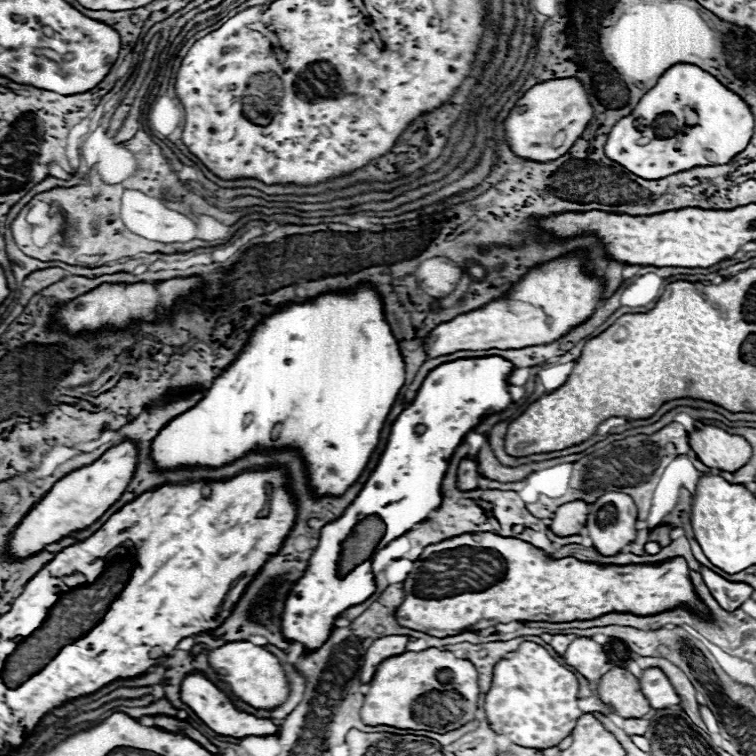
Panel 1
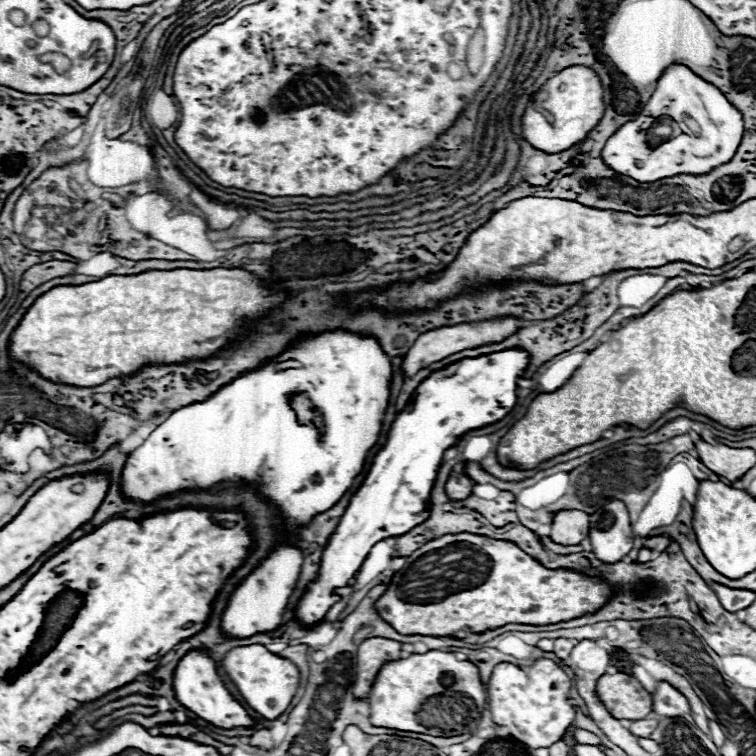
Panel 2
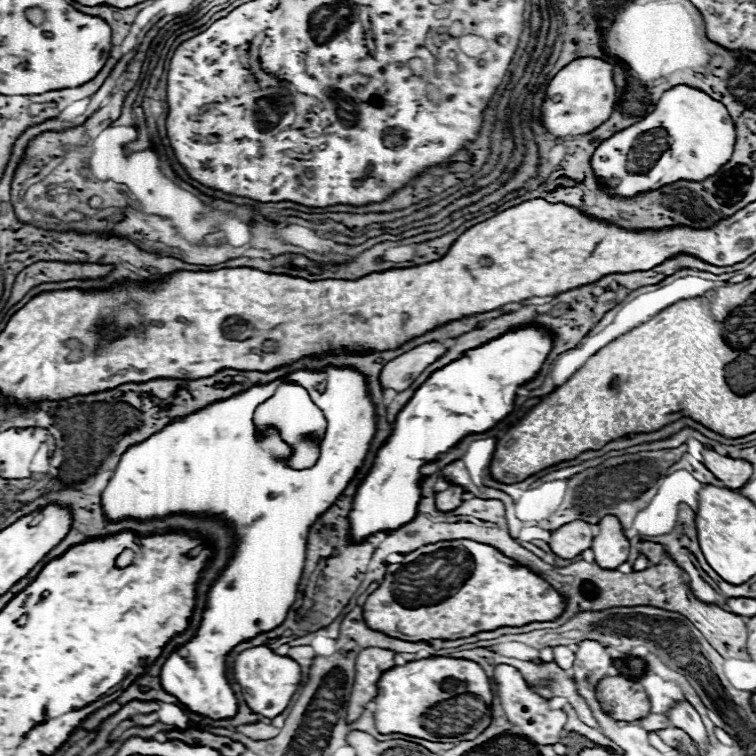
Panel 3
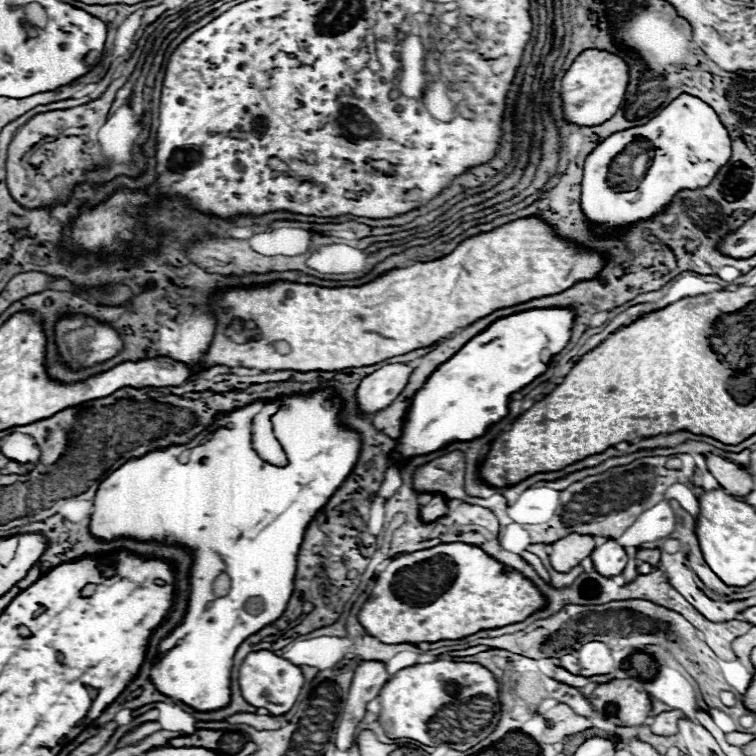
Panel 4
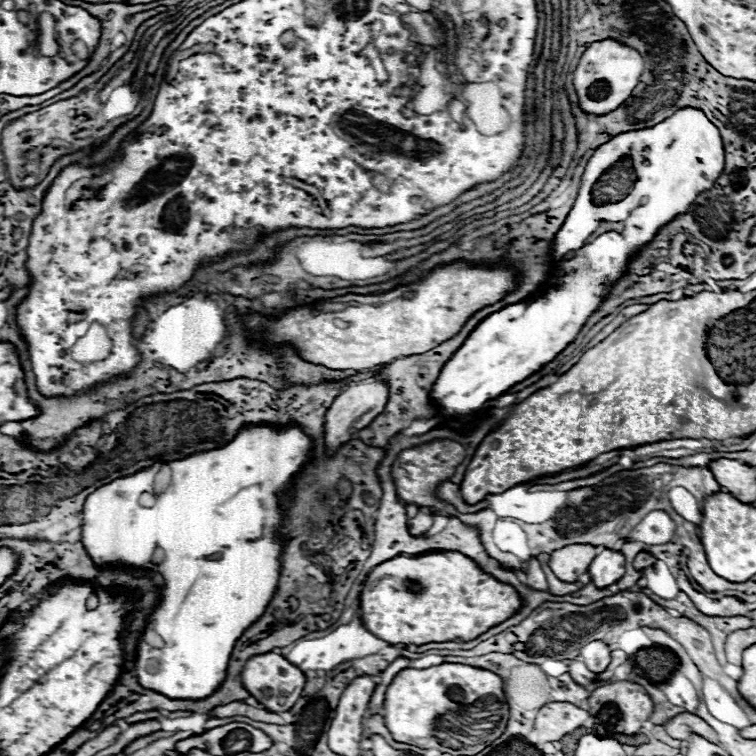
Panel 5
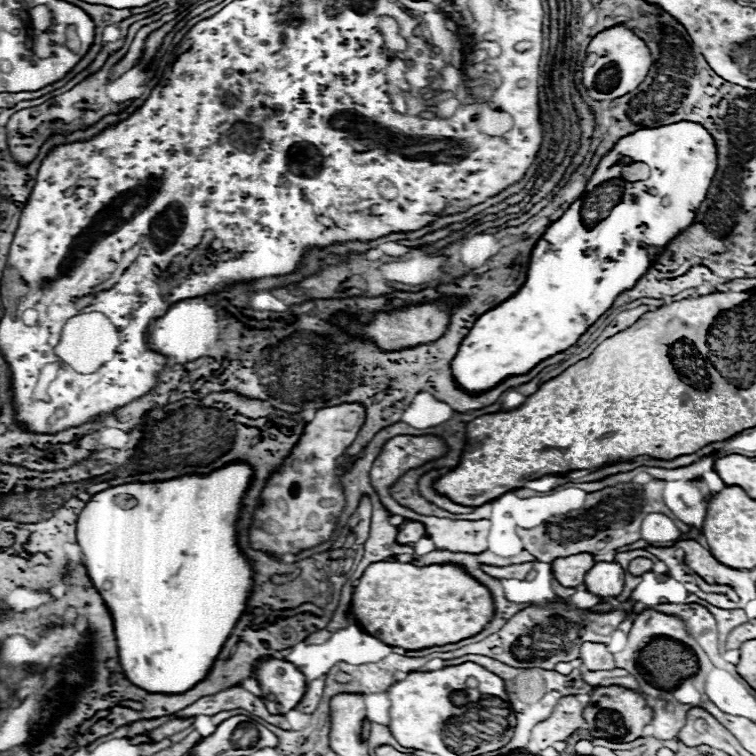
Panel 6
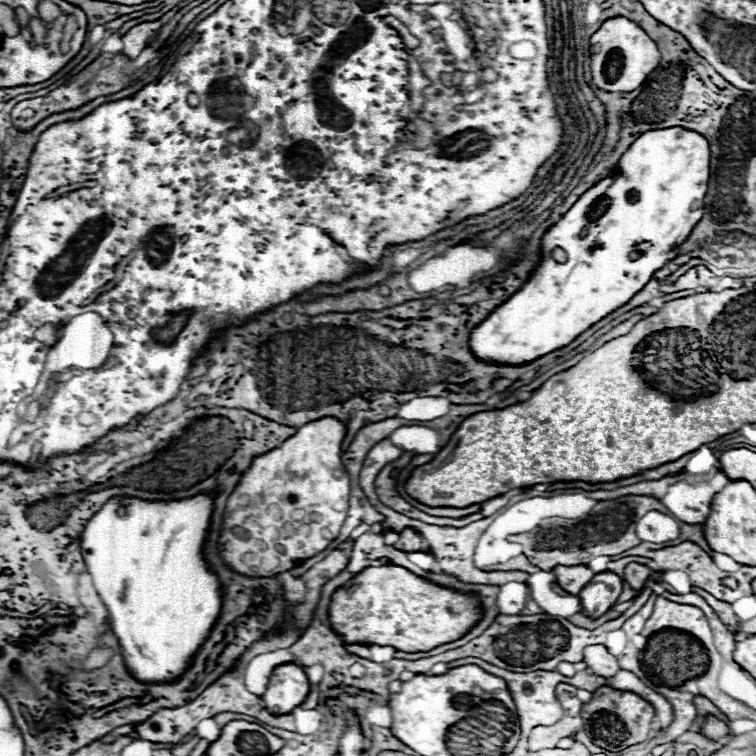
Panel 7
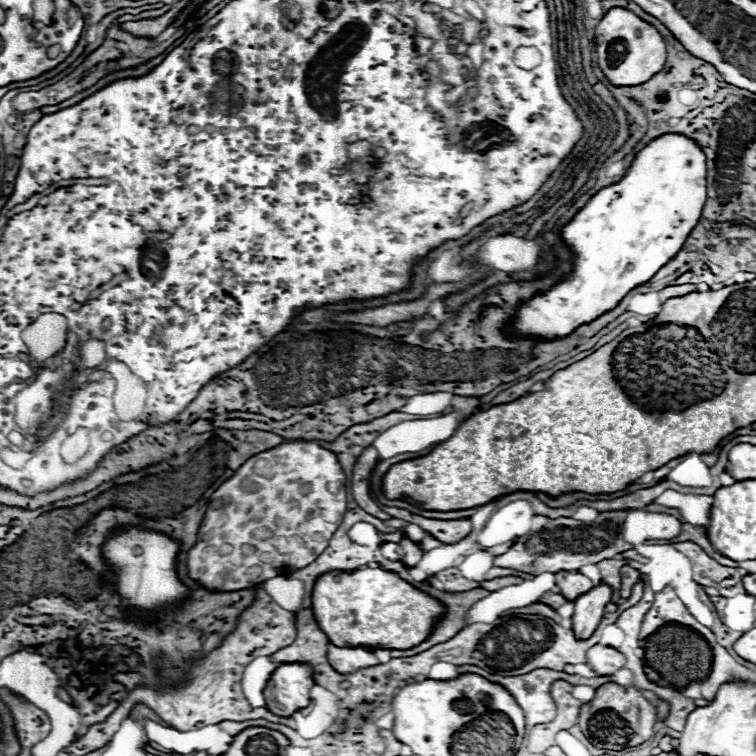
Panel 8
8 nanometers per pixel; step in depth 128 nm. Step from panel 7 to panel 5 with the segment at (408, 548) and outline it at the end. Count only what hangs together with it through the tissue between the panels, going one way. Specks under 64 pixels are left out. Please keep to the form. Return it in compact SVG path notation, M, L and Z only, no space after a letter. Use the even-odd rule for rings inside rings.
M418 512L414 518L408 520L408 532L412 536L422 536L434 522L434 514L422 514Z

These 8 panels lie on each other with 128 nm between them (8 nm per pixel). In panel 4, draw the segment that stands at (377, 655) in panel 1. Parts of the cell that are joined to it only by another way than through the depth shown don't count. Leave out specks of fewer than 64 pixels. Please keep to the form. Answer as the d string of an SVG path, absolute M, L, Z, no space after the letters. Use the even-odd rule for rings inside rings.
M364 660L356 668L354 680L350 684L348 698L346 698L346 704L344 704L342 720L340 720L338 730L336 730L336 746L338 746L338 750L348 750L350 748L350 744L354 742L356 726L364 718L366 704L372 698L378 696L380 688L386 684L386 680L388 680L388 670L386 670L384 662Z

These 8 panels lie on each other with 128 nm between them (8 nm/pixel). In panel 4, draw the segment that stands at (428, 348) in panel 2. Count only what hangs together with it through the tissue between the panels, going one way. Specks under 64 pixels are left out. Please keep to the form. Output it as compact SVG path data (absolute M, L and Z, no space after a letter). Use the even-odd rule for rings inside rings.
M402 362L402 364L382 366L380 370L366 376L356 390L360 408L364 412L376 412L386 408L408 384L412 370L414 362Z

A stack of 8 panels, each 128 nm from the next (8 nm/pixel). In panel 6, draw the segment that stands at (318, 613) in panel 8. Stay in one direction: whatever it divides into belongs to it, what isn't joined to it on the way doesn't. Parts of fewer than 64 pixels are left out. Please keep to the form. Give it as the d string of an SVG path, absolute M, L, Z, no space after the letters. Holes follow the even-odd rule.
M374 562L354 588L350 614L374 638L406 648L422 650L430 646L456 644L472 638L494 618L494 600L484 584L478 584L458 564L414 566L410 562Z

